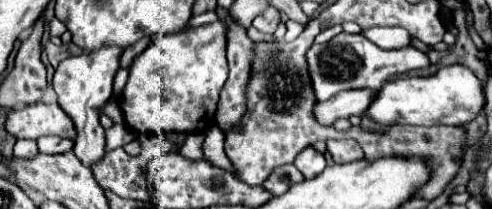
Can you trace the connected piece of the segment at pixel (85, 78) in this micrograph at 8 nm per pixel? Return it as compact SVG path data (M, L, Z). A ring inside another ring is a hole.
M105 46L91 54L63 60L53 76L53 90L57 92L57 102L73 120L77 130L73 152L85 166L91 166L93 162L101 160L105 154L105 130L99 124L99 108L105 106L105 102L111 98L113 78L115 72L119 70L119 56L121 56L121 48Z

